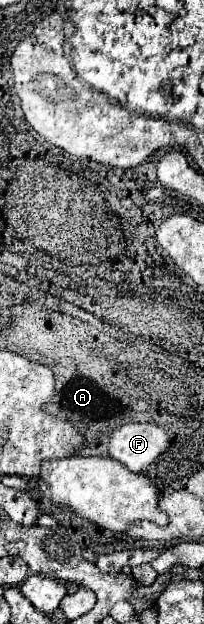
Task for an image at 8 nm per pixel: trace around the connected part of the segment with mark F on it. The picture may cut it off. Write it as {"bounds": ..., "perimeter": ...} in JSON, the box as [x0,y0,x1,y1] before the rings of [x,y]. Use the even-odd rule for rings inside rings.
{"bounds":[110,423,170,471],"perimeter":[[[126,423],[118,427],[110,437],[110,459],[120,461],[130,471],[144,471],[154,459],[158,459],[166,447],[170,445],[170,437],[166,429],[156,423]]]}

